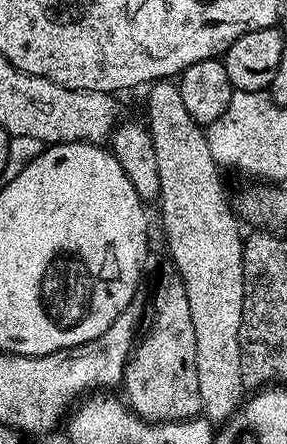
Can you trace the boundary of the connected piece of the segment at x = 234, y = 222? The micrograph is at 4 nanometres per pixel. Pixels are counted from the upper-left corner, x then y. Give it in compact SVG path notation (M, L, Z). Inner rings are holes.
M160 80L150 83L146 87L145 93L147 93L147 118L145 117L145 125L151 131L153 148L157 152L157 172L161 176L161 188L159 189L157 205L159 205L159 214L163 217L163 234L167 237L167 250L171 253L171 258L175 261L176 268L179 269L176 270L177 277L183 281L183 287L189 300L189 316L193 324L193 336L197 336L197 392L201 392L201 414L202 417L208 418L213 424L222 424L232 414L236 413L245 394L243 377L241 376L241 344L239 343L241 308L243 307L243 244L245 238L242 233L239 235L240 219L233 211L232 205L230 208L227 204L227 194L223 191L223 178L219 175L222 174L221 168L213 160L213 152L209 152L209 144L207 143L204 127L195 122L193 116L189 116L185 103L181 100L181 92L178 85L171 80Z

